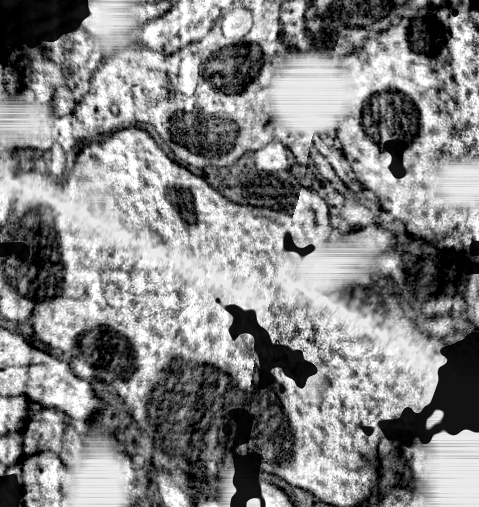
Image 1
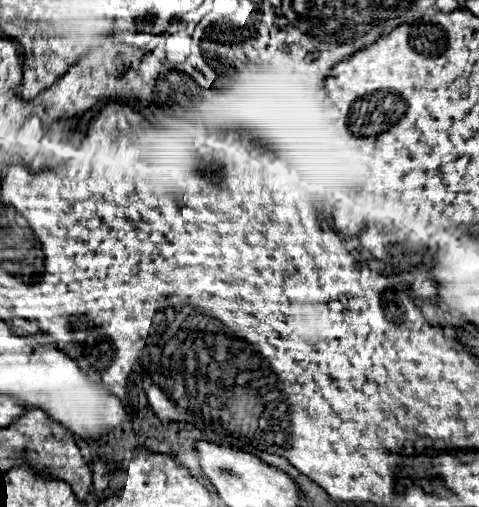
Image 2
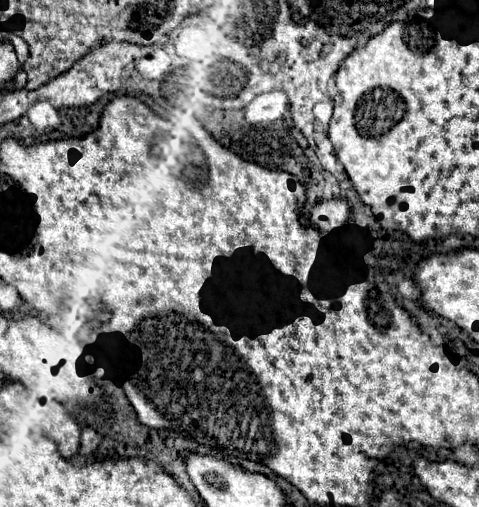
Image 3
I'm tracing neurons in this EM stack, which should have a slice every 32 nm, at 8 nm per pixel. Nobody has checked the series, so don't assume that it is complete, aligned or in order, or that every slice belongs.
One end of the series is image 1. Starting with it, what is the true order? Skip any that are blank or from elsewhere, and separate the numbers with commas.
1, 2, 3

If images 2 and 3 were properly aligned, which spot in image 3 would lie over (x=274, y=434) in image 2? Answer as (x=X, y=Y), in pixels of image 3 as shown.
(x=254, y=439)

